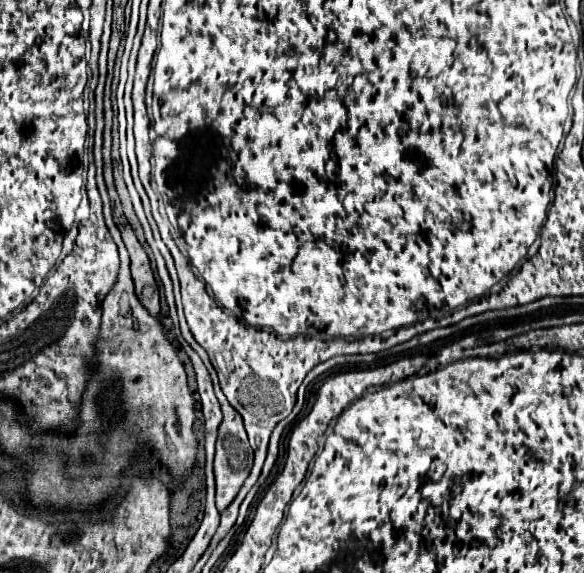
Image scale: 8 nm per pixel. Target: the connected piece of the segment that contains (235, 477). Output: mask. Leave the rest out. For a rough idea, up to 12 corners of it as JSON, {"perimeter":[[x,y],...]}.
{"perimeter":[[211,372],[221,404],[215,452],[217,508],[237,496],[253,464],[243,418],[223,396]]}

